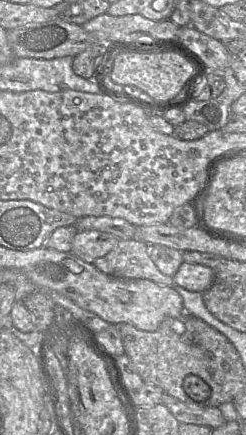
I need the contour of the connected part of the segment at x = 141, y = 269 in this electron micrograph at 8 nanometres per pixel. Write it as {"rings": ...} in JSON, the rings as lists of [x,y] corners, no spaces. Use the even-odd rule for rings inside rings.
{"rings":[[[120,239],[116,246],[93,265],[106,275],[119,279],[148,279],[157,284],[173,286],[173,277],[159,271],[148,254],[148,244]]]}

